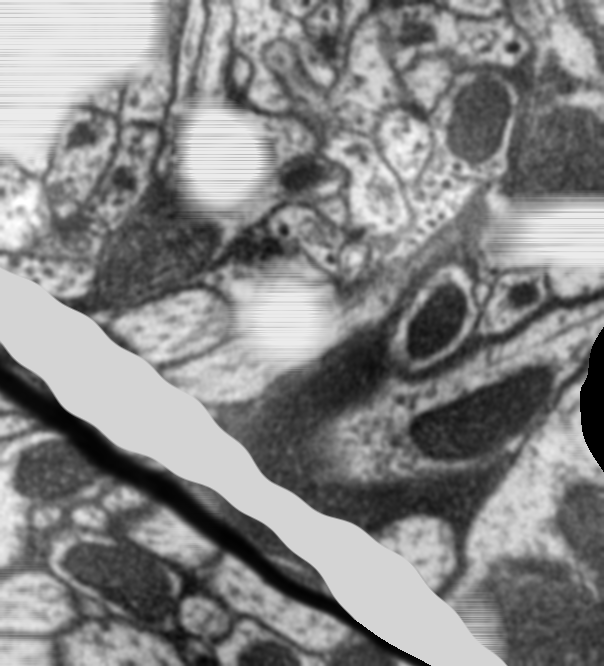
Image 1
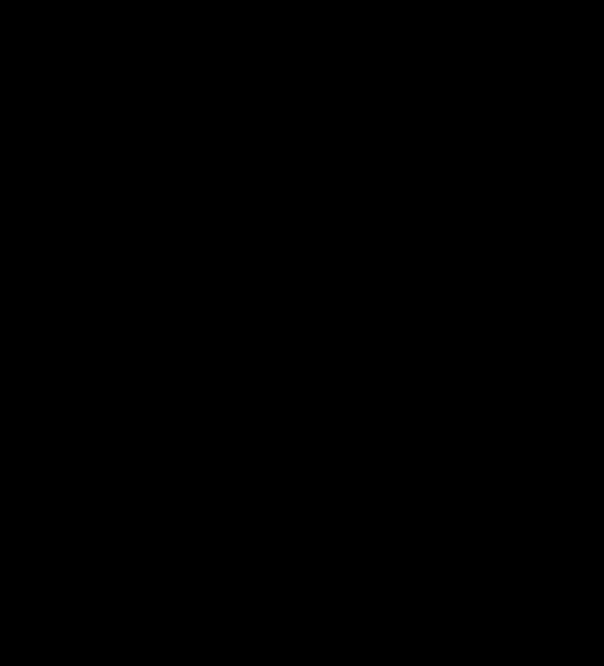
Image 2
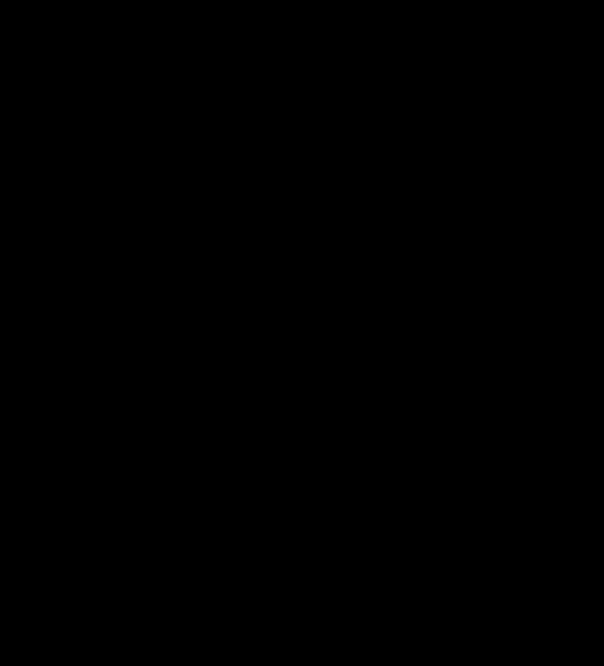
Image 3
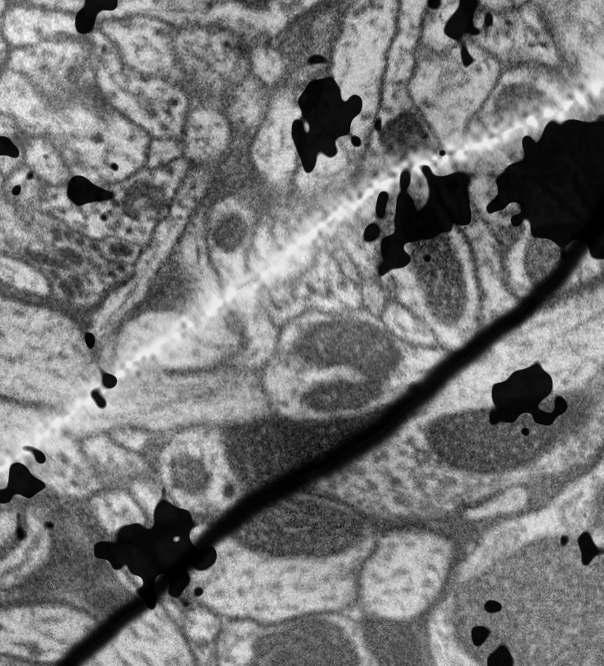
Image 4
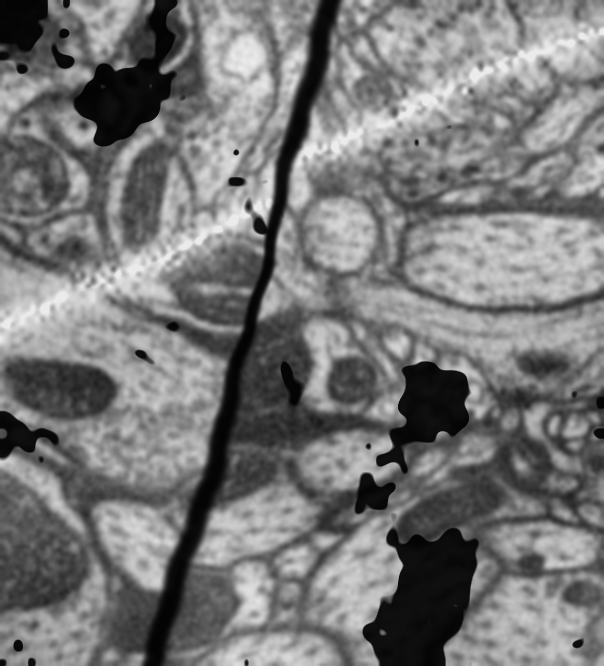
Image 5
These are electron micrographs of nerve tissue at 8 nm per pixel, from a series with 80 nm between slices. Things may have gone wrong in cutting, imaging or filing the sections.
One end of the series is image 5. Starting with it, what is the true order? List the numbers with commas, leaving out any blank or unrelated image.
5, 4, 1

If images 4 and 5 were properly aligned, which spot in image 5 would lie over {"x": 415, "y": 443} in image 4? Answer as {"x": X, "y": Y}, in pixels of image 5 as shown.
{"x": 121, "y": 398}

